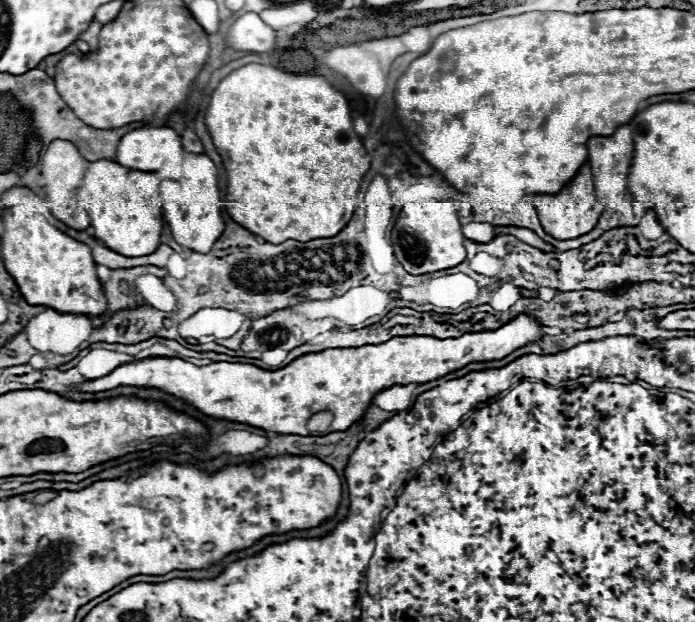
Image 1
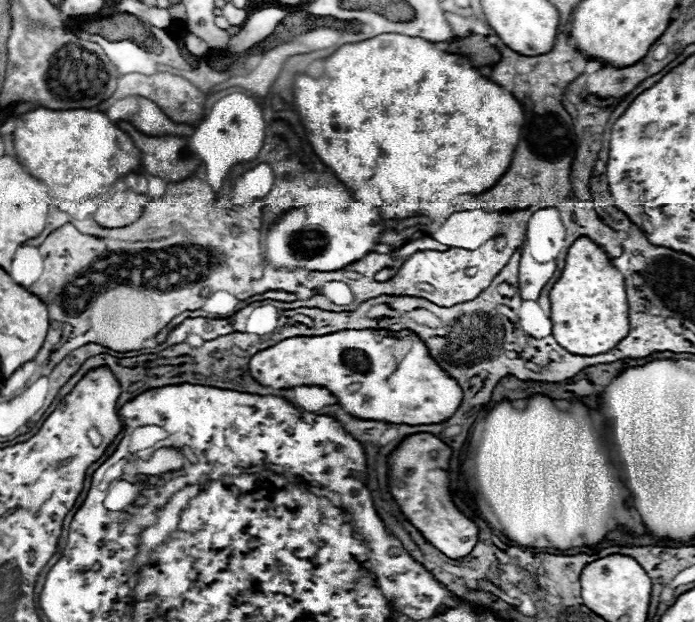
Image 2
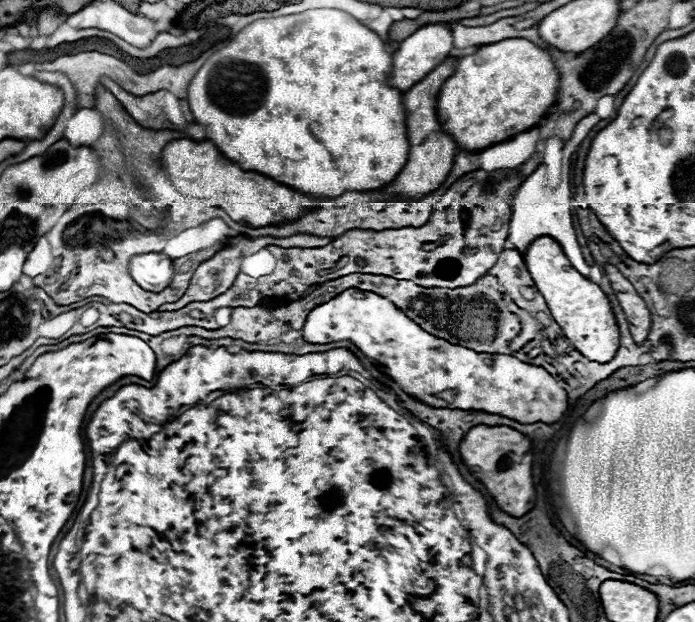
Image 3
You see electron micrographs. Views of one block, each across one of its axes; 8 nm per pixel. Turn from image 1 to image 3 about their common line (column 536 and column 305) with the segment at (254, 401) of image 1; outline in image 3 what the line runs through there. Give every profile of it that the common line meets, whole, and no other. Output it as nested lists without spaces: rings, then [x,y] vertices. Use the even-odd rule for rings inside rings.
[[[356,288],[344,290],[336,298],[332,298],[328,304],[316,306],[306,322],[304,322],[304,340],[310,344],[330,344],[338,340],[350,340],[354,342],[364,356],[374,358],[376,362],[386,366],[386,374],[400,384],[404,392],[410,396],[416,396],[418,400],[424,400],[424,404],[432,404],[436,408],[472,408],[472,410],[482,410],[482,412],[492,412],[500,416],[508,416],[512,420],[520,420],[520,424],[534,424],[534,422],[544,422],[552,424],[562,418],[562,414],[568,410],[568,394],[560,384],[548,374],[544,368],[520,362],[514,356],[504,356],[504,354],[484,354],[484,352],[474,352],[468,348],[462,348],[458,344],[450,344],[448,340],[436,338],[422,330],[412,318],[408,318],[398,306],[394,306],[388,298],[378,296],[374,292],[362,292]],[[456,388],[458,396],[454,402],[446,402],[440,398],[440,392]]]

